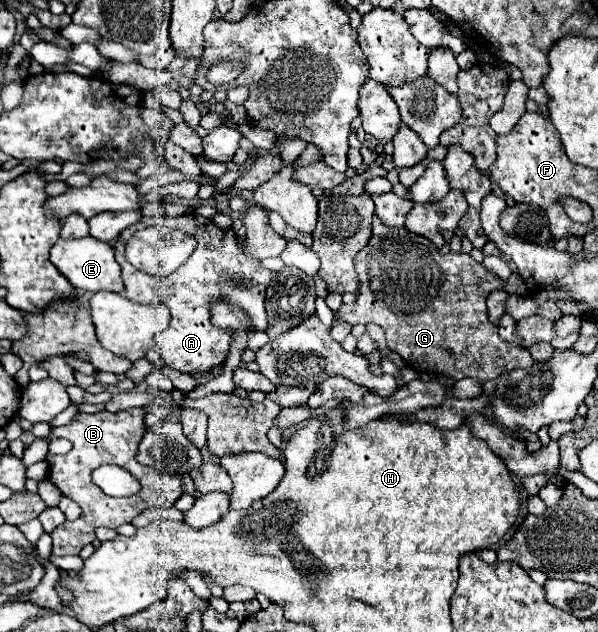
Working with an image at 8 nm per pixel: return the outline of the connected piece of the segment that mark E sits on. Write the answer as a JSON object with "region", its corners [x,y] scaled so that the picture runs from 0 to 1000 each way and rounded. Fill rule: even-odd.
{"region":[[[152,373],[132,377],[132,380],[99,380],[85,392],[85,408],[82,408],[92,424],[132,459],[145,465],[159,465],[166,459],[179,462],[206,462],[206,443],[202,443],[202,424],[192,415],[192,399],[179,383],[159,380]]]}

